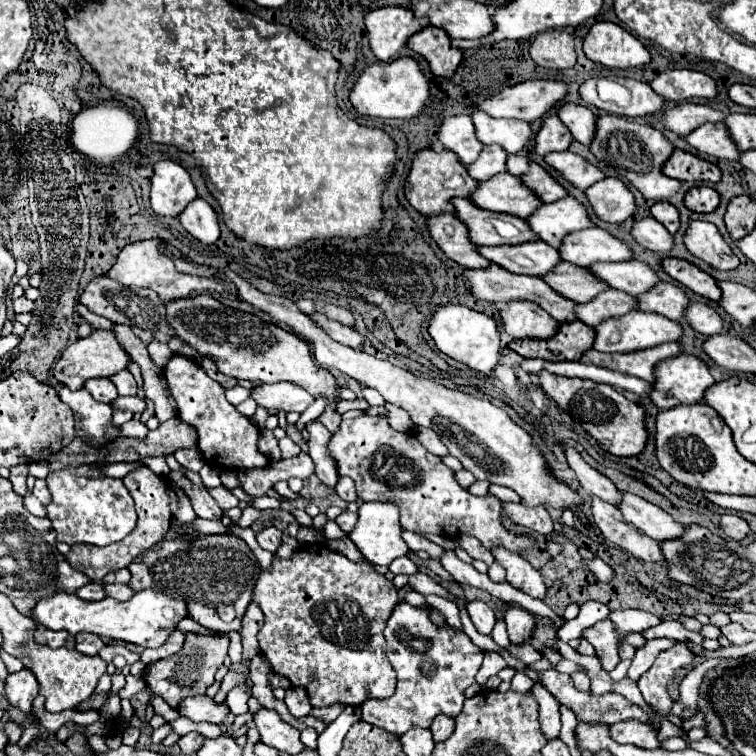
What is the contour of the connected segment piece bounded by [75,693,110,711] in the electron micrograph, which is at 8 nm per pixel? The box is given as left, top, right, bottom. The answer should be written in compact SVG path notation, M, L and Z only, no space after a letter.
M109 693L105 695L93 694L85 702L82 702L81 704L79 704L79 706L77 706L75 710L79 710L79 711L90 710L90 709L99 710L109 696L110 696Z

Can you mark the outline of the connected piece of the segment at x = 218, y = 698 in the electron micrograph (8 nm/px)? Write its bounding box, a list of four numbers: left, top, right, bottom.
[215,672,249,702]

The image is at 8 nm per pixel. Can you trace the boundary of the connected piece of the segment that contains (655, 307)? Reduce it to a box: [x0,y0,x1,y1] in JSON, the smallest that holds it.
[637,282,691,322]

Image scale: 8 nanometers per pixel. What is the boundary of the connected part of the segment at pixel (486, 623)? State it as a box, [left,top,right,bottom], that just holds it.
[467,600,495,634]

